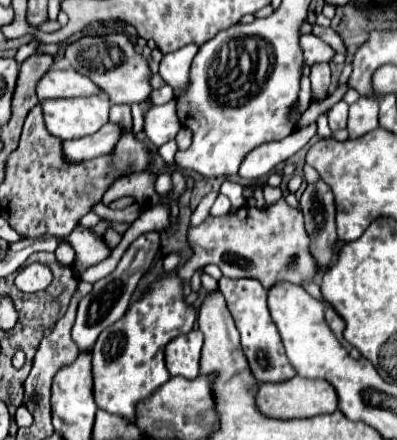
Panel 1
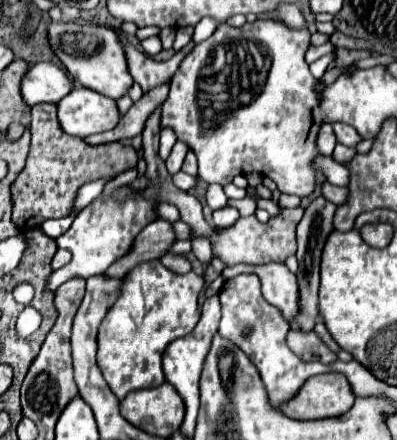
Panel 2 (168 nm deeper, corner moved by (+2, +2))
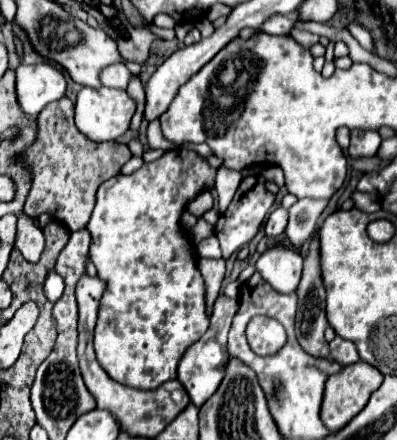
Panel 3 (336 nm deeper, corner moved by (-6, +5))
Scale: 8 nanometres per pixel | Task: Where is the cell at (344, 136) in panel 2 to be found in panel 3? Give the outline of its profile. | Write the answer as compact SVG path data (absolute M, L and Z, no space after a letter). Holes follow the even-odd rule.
M350 130L350 148L352 158L370 158L376 156L380 148L380 134L376 130Z

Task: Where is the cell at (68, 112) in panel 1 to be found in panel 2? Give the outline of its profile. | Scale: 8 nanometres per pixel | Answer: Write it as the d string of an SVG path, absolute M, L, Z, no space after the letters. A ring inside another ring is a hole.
M76 85L58 105L58 121L64 133L74 137L88 137L92 133L116 127L120 113L114 99L108 99L88 87Z

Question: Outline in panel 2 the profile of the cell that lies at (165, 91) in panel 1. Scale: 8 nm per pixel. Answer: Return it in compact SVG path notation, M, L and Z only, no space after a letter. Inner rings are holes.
M168 83L164 87L156 87L156 91L150 91L148 95L142 95L140 101L136 101L126 115L120 117L118 125L110 131L104 133L96 133L86 137L84 141L88 145L102 145L102 143L112 143L112 141L120 141L120 139L130 139L140 135L140 131L144 129L144 119L156 109L156 105L160 105L164 99L168 97Z

